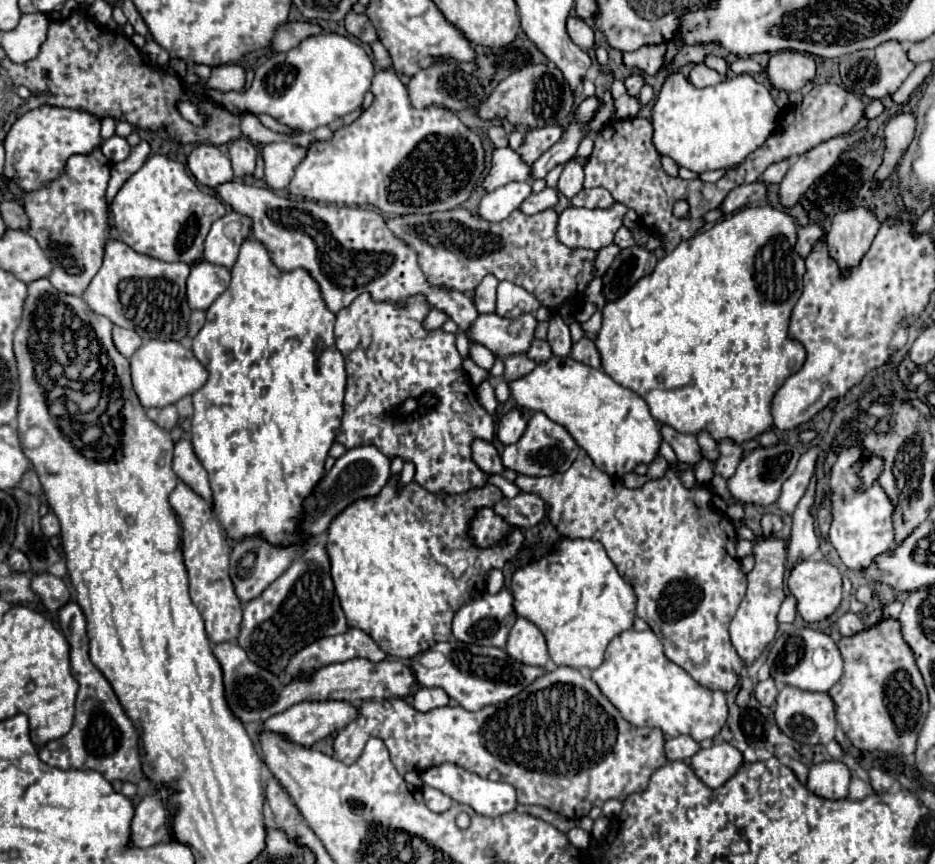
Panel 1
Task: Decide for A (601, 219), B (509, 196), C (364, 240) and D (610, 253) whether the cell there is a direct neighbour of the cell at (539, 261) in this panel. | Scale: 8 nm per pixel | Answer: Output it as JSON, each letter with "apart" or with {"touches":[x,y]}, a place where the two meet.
{"A":{"touches":[567,245]},"B":{"touches":[494,222]},"C":{"touches":[418,263]},"D":{"touches":[593,264]}}

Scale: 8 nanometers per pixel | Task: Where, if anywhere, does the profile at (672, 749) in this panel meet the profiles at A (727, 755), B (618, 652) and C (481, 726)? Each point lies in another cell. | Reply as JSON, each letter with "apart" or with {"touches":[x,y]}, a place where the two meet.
{"A":{"touches":[696,751]},"B":{"touches":[687,735]},"C":{"touches":[664,751]}}

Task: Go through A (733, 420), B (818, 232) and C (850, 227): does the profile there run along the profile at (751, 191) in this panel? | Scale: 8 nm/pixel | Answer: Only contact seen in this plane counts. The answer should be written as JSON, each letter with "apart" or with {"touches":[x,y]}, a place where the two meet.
{"A":{"touches":[748,206]},"B":"apart","C":"apart"}

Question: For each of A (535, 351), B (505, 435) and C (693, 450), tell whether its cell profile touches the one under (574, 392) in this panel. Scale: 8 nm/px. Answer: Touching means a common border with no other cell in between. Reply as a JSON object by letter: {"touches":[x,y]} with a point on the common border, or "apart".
{"A":{"touches":[545,360]},"B":{"touches":[524,407]},"C":{"touches":[659,431]}}

